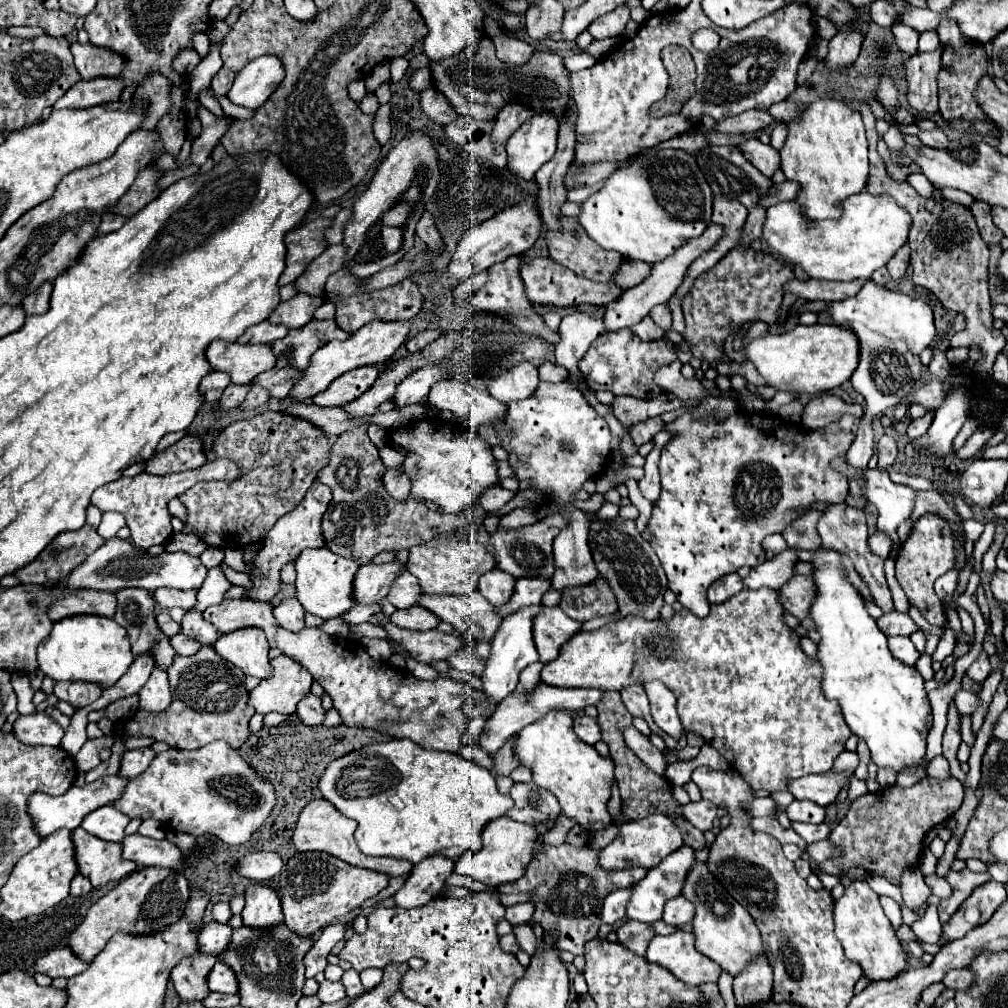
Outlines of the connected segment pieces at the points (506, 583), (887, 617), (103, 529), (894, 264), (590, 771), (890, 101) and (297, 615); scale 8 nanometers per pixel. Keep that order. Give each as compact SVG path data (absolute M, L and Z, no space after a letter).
M489 570L479 578L479 592L493 604L505 604L509 600L509 596L513 594L513 586L515 586L515 578L511 574L505 574L503 570Z
M889 612L889 614L883 614L879 620L877 620L877 626L881 632L885 632L885 636L911 636L913 632L917 632L917 624L911 620L909 614L903 614L903 612Z
M105 512L103 514L103 520L97 528L97 532L103 536L103 538L113 538L117 534L119 528L125 526L125 518L119 514L119 512Z
M905 244L905 246L901 246L901 248L897 250L897 254L889 260L887 270L889 270L889 274L891 274L895 280L899 280L899 278L905 274L907 264L909 264L909 244Z
M551 710L537 722L525 726L515 736L515 756L521 766L533 772L533 782L549 790L561 804L565 816L575 818L585 830L597 832L611 824L611 816L605 808L611 796L613 762L603 758L597 750L581 742L573 730L573 718L563 710Z
M883 76L883 78L881 78L881 84L879 84L879 88L877 88L877 98L879 98L879 102L881 102L891 114L895 112L895 106L897 106L899 102L897 102L897 90L895 90L895 86L893 86L893 82L891 82L889 76Z
M289 598L283 600L275 610L273 610L277 622L281 628L289 630L289 632L299 632L303 628L303 606L297 602L297 598Z

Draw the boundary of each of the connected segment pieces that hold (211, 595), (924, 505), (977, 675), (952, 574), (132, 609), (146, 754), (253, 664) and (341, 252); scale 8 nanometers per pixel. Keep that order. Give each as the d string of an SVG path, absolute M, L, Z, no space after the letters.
M215 566L207 572L207 578L203 582L203 586L197 592L197 604L193 606L193 610L203 612L209 606L215 606L217 602L223 602L225 592L231 588L231 582L227 582L221 566Z
M921 490L917 492L917 506L915 506L914 511L911 515L912 522L916 522L919 519L919 516L923 516L925 512L935 512L947 520L953 522L953 528L955 530L963 530L961 526L961 518L947 506L947 502L933 490Z
M981 650L981 654L977 656L977 660L971 664L971 668L967 670L967 676L979 684L985 682L985 678L991 674L991 666L989 666L989 658L987 652Z
M957 566L955 568L951 568L947 574L943 574L941 578L937 578L937 582L935 582L935 592L939 594L939 598L943 600L945 596L953 596L953 592L955 592L955 588L957 588L957 576L959 576L959 570L957 570Z
M129 588L129 590L117 590L117 612L113 616L113 620L117 624L121 624L129 638L131 638L131 648L133 648L133 654L139 656L147 650L155 650L155 664L163 670L167 670L173 662L173 656L175 656L175 650L171 648L169 644L169 636L161 634L157 622L155 622L155 614L153 614L153 608L155 608L155 600L151 598L151 594L147 590L141 590L141 588Z
M139 748L139 750L127 750L125 756L121 756L121 770L119 774L125 778L139 776L147 770L149 762L155 758L155 752L151 748Z
M241 628L233 634L223 634L215 642L215 650L227 662L241 668L245 674L267 678L271 674L269 668L269 642L263 630L257 628Z
M343 244L329 246L321 256L317 256L309 264L309 270L305 270L305 274L301 274L301 278L297 278L297 282L293 282L293 286L303 294L321 296L323 290L325 290L327 278L333 272L341 270L343 256L345 256L345 246Z

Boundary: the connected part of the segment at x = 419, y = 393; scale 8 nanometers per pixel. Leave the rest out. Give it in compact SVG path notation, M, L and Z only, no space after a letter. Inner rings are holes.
M421 368L421 370L413 370L413 374L405 376L403 382L399 382L391 402L395 406L405 406L405 404L413 404L413 402L421 402L427 398L429 388L433 382L437 382L439 378L449 376L447 370L443 368Z

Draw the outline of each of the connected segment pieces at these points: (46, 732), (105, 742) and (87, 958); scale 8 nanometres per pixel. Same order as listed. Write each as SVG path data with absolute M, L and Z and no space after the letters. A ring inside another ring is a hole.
M35 712L35 714L29 714L29 716L19 716L13 722L13 734L17 736L17 740L21 740L25 744L59 746L65 732L47 714Z
M101 736L101 738L95 738L95 740L87 740L85 742L85 746L79 750L79 754L75 756L75 764L77 764L77 768L79 770L83 770L83 772L89 772L89 770L93 770L95 766L99 766L99 750L101 748L111 748L113 746L113 738L109 738L109 736Z
M143 868L139 872L133 872L87 910L85 920L69 938L69 948L83 962L91 962L117 932L151 934L165 930L165 926L171 926L183 918L189 894L191 892L187 878L171 868Z

